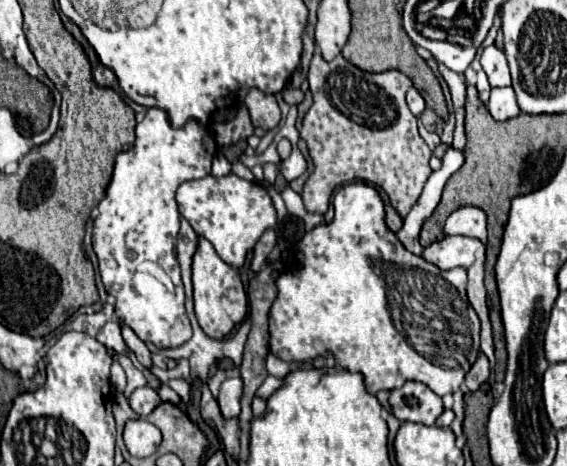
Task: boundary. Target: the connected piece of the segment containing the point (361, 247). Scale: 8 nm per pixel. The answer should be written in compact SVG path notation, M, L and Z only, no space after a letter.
M354 182L340 186L338 192L334 194L334 222L322 224L308 232L304 240L296 246L296 266L292 272L284 272L278 276L278 298L270 310L270 352L276 354L282 360L290 362L312 362L316 356L326 356L326 352L332 352L336 358L336 364L342 368L348 368L350 372L362 372L366 380L366 388L370 394L376 394L378 390L394 390L400 388L408 380L424 382L432 392L438 396L452 394L460 388L464 382L464 376L468 374L470 366L476 362L480 354L480 320L474 312L474 308L468 304L466 298L466 270L464 268L454 268L454 270L440 270L438 266L426 262L420 256L414 256L408 252L396 238L394 232L390 232L384 224L384 204L380 194L374 190L374 186L366 182Z

